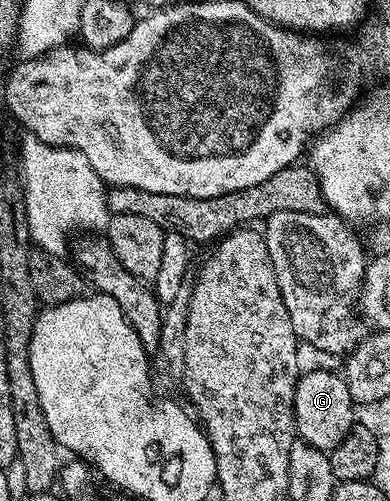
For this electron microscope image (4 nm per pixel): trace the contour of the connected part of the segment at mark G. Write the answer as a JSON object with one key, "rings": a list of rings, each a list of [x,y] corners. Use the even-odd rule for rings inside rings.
{"rings":[[[311,370],[300,373],[295,385],[295,429],[298,437],[319,450],[331,451],[357,424],[357,403],[349,396],[349,384],[342,373]]]}

